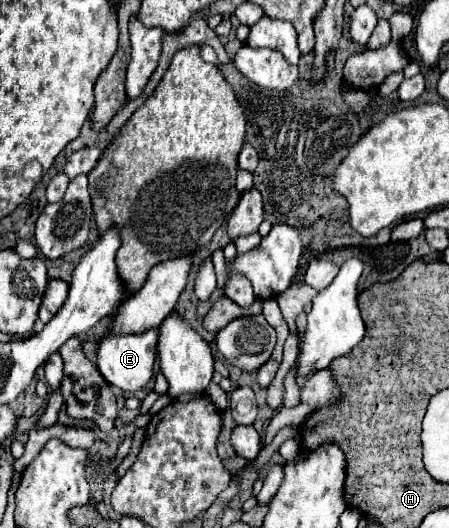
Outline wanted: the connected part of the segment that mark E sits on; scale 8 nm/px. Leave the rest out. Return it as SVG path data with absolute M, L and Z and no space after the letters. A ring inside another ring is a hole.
M150 328L148 332L142 332L142 334L124 334L124 336L106 330L106 334L102 336L102 340L98 342L98 348L96 348L98 370L104 376L104 380L124 392L136 392L136 390L144 388L150 382L150 378L154 376L156 336L158 336L156 328Z

